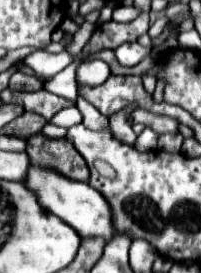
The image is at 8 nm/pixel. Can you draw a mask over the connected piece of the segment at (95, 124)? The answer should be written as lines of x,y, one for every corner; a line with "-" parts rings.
77,98
77,108
83,114
83,126
87,126
89,130
99,130
101,132
103,128
107,128
107,116
103,116
91,104
83,102
83,98

